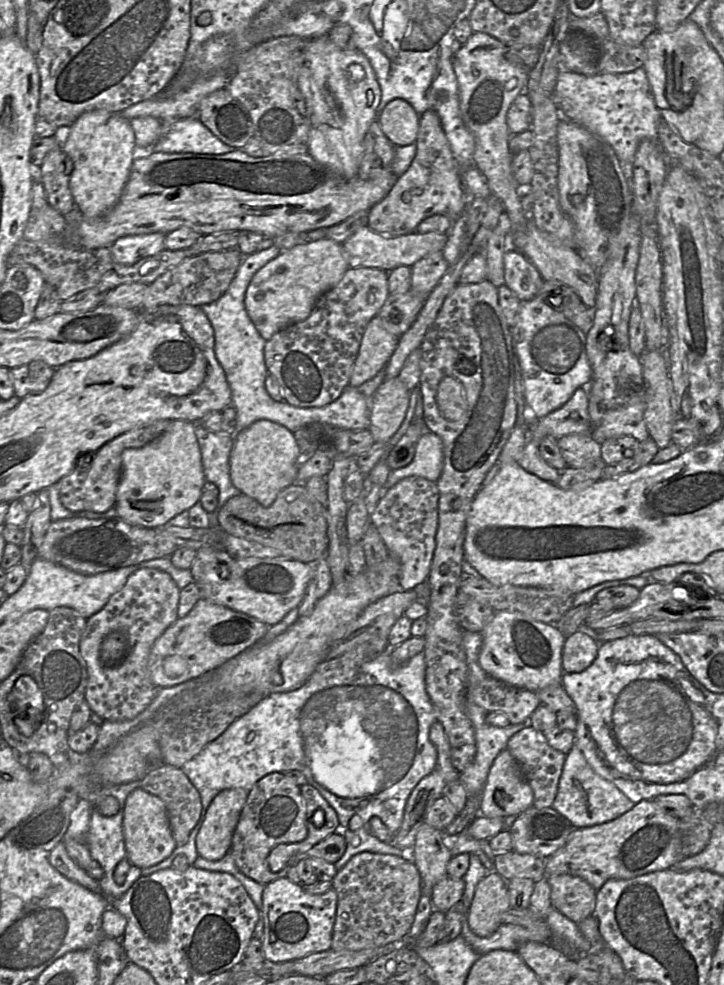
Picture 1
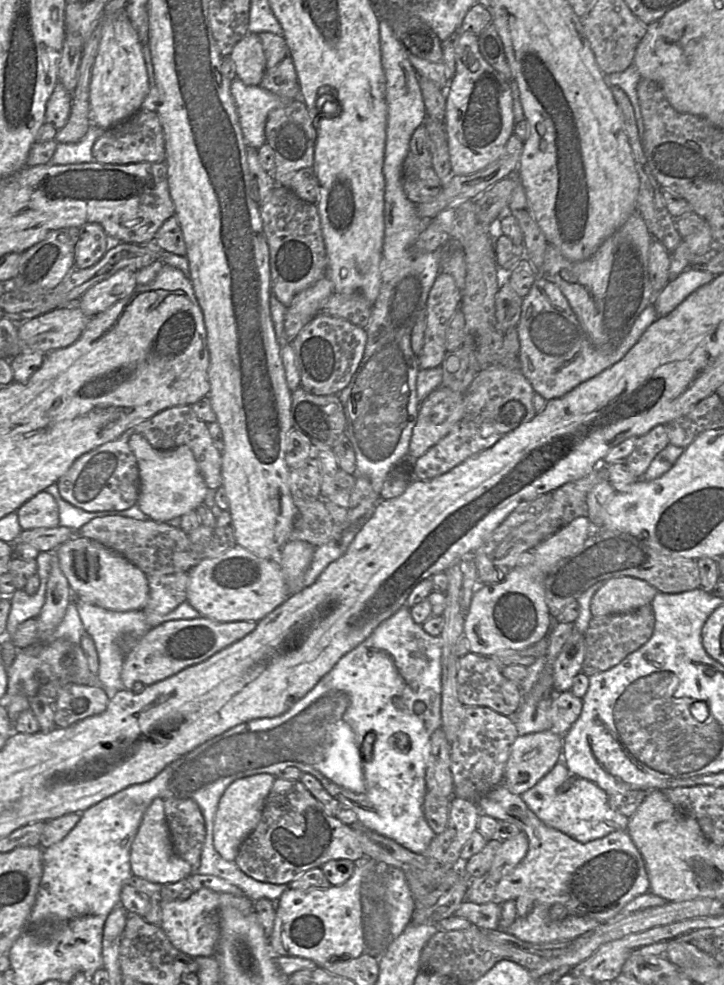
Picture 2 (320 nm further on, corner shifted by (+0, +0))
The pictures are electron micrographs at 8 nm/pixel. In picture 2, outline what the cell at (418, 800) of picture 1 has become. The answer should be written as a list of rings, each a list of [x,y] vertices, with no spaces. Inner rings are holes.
[[[363,857],[354,863],[352,876],[339,886],[309,890],[287,888],[282,893],[270,934],[270,945],[276,955],[306,958],[318,967],[324,967],[331,959],[357,958],[366,952],[362,883],[371,871],[376,870],[377,862]]]

